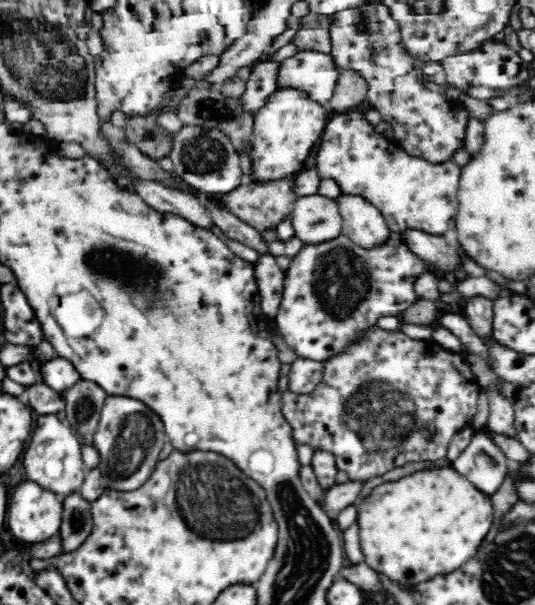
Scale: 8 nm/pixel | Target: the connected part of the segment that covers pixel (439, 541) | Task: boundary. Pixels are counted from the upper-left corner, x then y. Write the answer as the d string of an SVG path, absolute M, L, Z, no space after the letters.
M446 466L376 487L360 505L357 524L365 562L409 588L472 559L494 525L494 507L486 493Z

